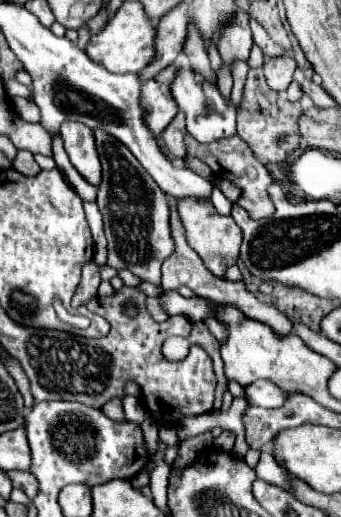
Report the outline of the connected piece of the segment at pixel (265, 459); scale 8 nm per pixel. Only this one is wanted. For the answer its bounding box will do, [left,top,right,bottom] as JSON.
[255,451,289,489]

